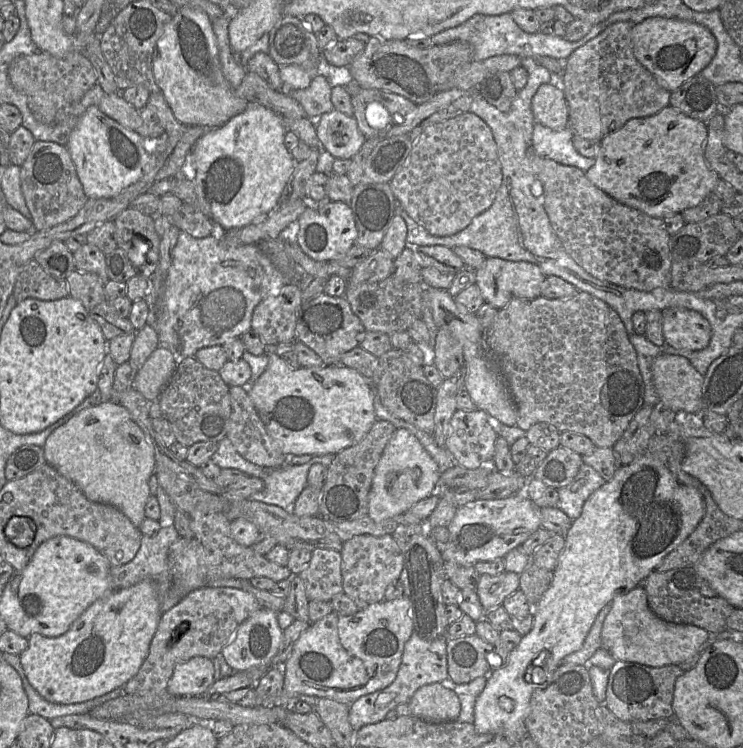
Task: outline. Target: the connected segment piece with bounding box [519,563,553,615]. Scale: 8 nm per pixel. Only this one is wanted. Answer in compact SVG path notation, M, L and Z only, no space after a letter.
M531 563L519 575L519 590L529 604L529 614L535 614L536 606L551 586L553 572Z

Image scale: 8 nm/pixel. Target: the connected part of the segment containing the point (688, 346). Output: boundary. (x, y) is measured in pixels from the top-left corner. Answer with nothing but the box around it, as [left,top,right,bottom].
[661,307,711,351]

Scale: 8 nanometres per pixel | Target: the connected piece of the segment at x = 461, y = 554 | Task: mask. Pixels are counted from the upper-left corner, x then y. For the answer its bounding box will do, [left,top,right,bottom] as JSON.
[437,494,541,566]

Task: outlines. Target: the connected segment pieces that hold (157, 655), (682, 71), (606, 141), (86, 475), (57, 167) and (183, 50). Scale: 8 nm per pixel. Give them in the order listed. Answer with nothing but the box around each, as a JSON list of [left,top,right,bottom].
[[122,586,260,693],[631,18,717,92],[585,105,720,219],[43,402,155,527],[20,141,87,230],[152,7,249,129]]

